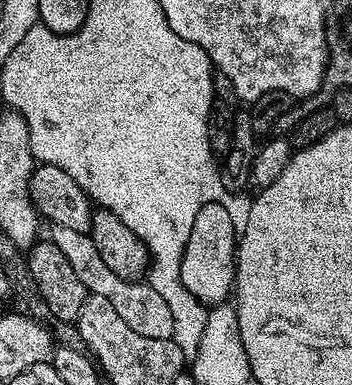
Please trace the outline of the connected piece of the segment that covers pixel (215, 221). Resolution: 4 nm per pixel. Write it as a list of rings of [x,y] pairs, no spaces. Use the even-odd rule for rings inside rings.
[[[208,203],[196,213],[192,233],[184,245],[180,277],[197,299],[207,305],[225,303],[231,298],[236,262],[236,223],[230,216],[231,208],[224,203]]]

